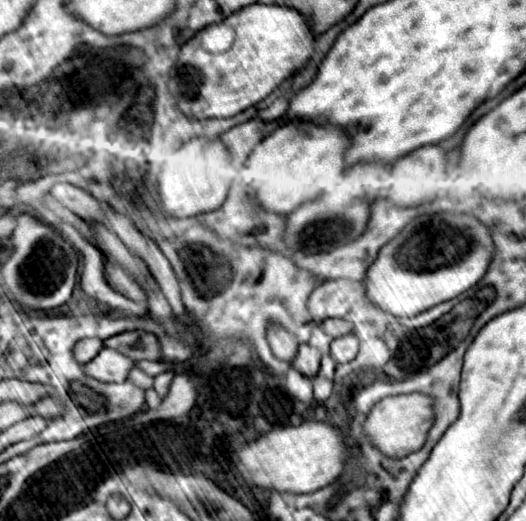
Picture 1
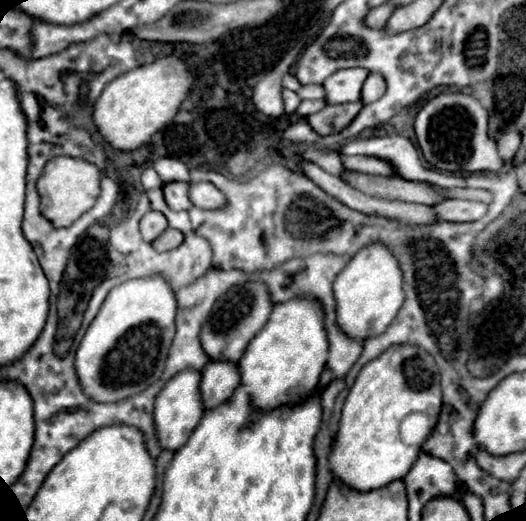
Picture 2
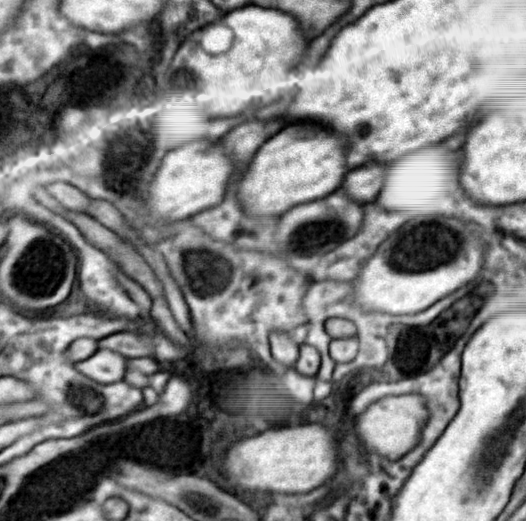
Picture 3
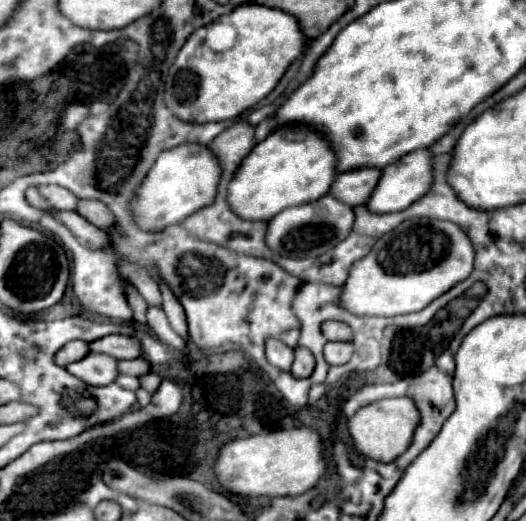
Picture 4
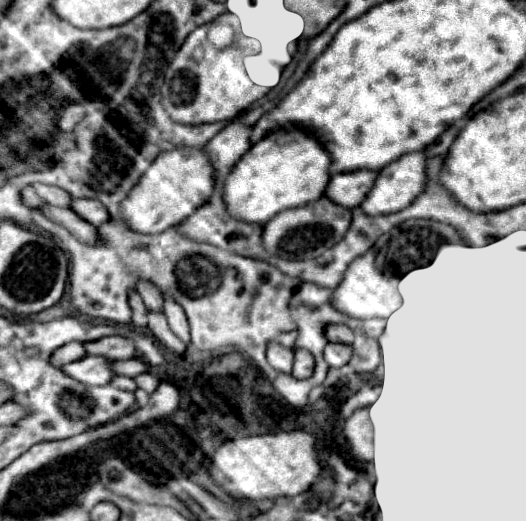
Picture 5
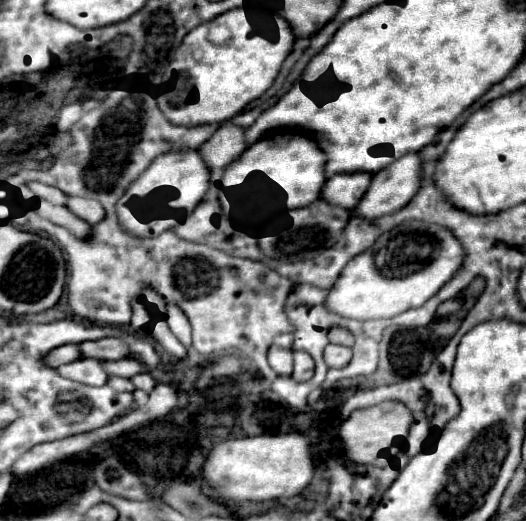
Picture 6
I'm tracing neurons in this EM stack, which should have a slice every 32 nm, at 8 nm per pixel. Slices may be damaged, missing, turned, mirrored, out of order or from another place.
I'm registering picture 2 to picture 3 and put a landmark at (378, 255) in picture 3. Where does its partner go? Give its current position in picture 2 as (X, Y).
(172, 322)

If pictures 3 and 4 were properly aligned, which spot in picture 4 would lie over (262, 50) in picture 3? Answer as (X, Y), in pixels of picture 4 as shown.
(267, 48)

